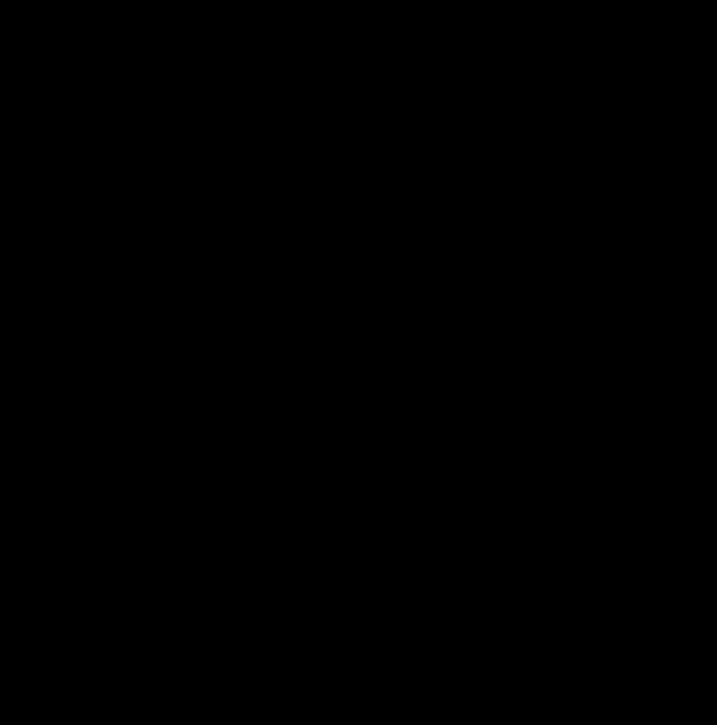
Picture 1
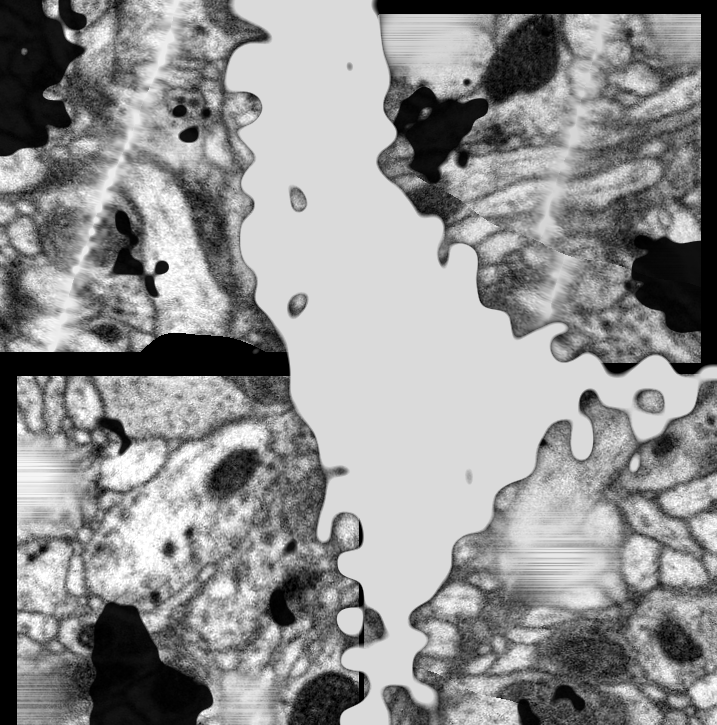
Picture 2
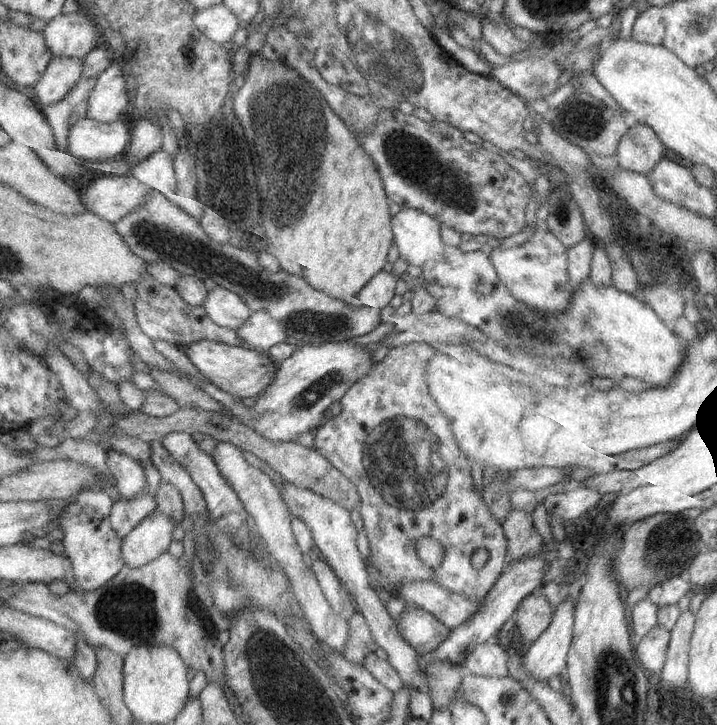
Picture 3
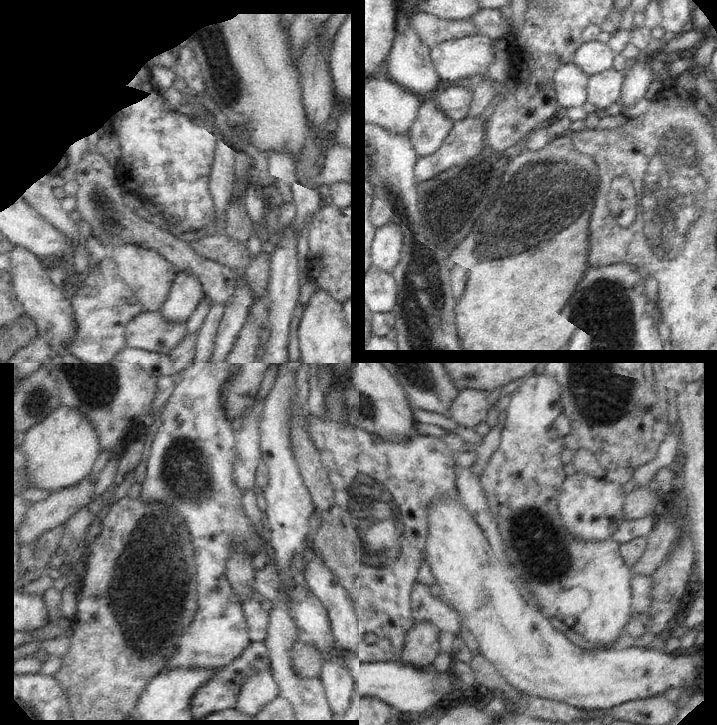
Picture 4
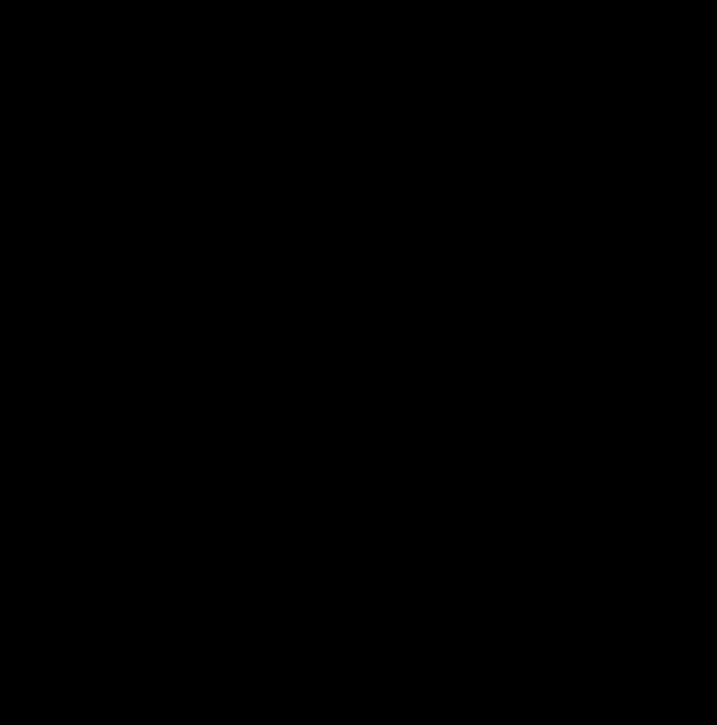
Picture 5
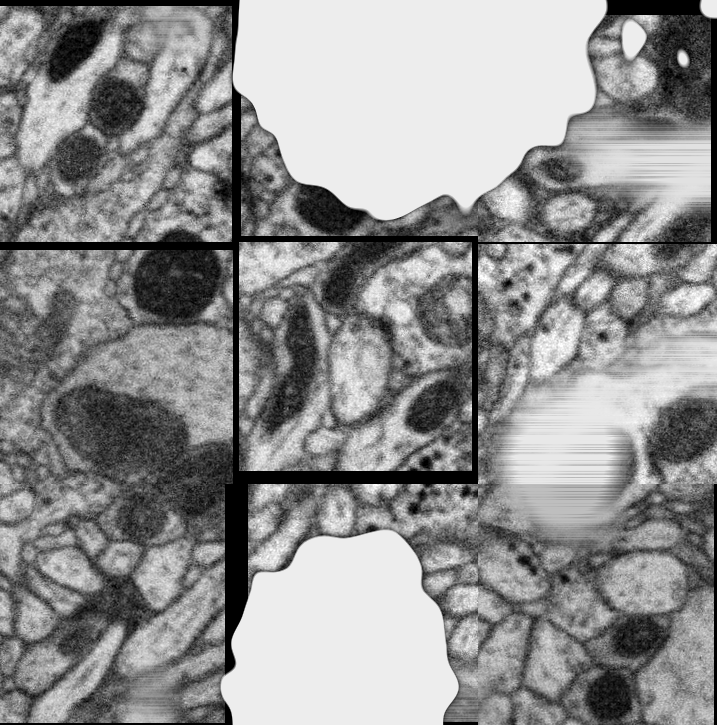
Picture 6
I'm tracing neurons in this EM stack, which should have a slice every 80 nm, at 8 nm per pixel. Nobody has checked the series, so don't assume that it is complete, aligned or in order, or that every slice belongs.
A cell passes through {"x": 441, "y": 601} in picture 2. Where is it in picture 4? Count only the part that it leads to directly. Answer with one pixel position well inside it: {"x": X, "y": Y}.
{"x": 388, "y": 241}

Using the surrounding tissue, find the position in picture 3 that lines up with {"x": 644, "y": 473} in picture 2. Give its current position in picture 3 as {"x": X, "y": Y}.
{"x": 34, "y": 179}

